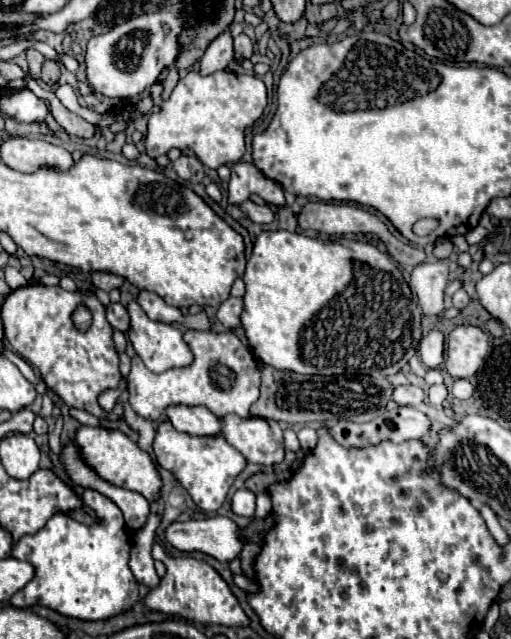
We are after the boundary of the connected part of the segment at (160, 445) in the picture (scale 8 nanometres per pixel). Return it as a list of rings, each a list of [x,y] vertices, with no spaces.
[[[162,421],[158,425],[152,449],[156,455],[156,463],[162,469],[170,471],[182,483],[182,487],[190,493],[192,501],[206,513],[218,511],[222,507],[236,475],[246,465],[244,455],[240,451],[236,451],[232,445],[228,445],[222,435],[198,437],[198,435],[180,433],[174,429],[174,425],[170,421]]]

